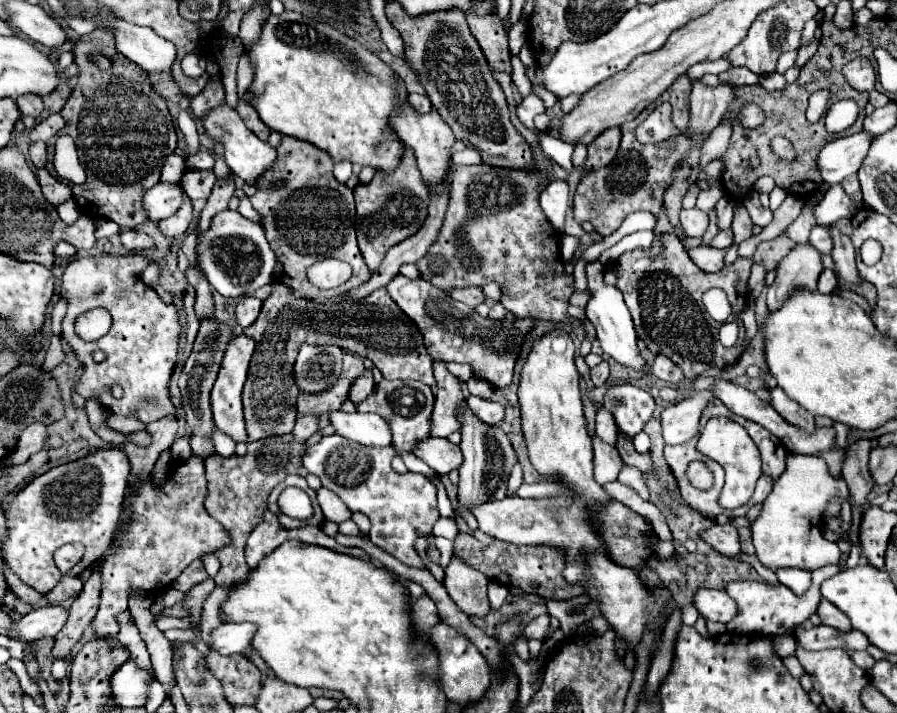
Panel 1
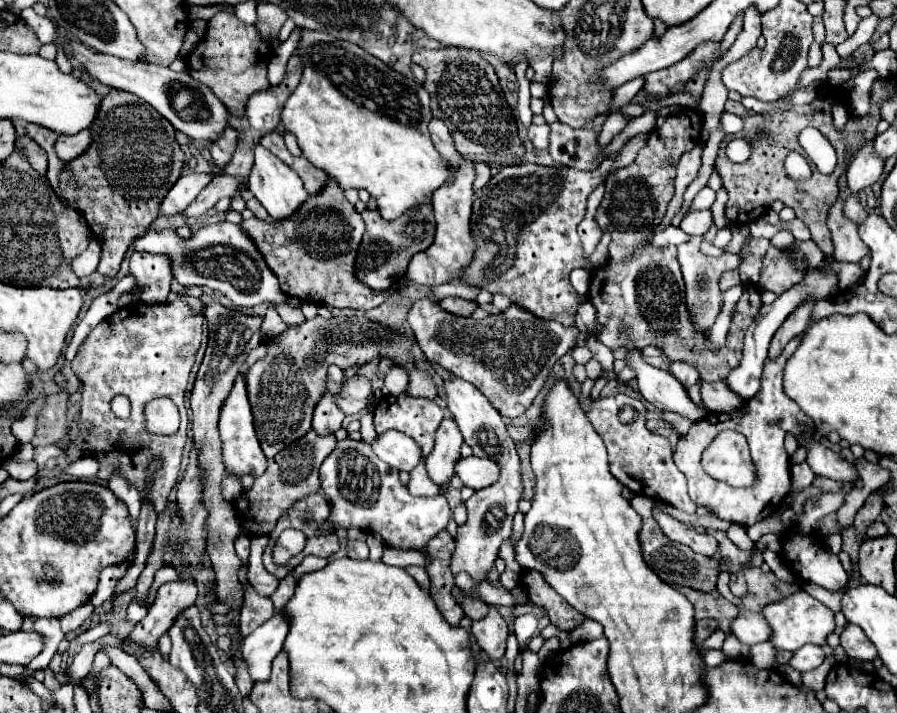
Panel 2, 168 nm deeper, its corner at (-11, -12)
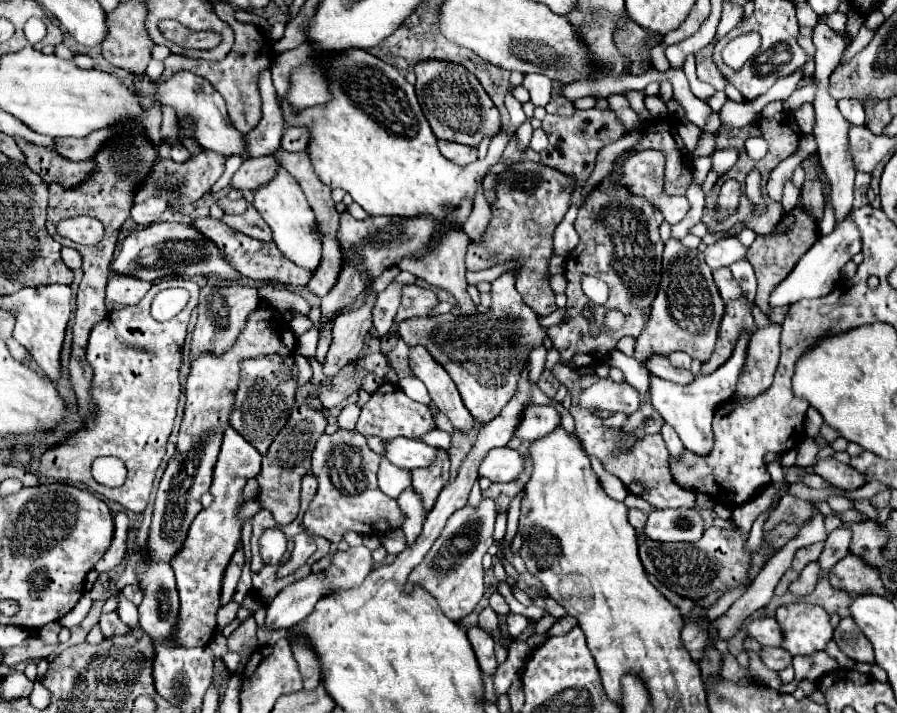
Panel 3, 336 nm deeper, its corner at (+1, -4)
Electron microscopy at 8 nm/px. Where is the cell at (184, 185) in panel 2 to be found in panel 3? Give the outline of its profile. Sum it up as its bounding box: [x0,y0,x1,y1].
[130,194,168,226]

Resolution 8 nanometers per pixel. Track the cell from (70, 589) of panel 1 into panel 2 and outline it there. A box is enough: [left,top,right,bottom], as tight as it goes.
[60,600,94,634]

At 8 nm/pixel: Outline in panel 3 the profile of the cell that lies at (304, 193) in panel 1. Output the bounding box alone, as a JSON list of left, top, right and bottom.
[192,218,310,288]

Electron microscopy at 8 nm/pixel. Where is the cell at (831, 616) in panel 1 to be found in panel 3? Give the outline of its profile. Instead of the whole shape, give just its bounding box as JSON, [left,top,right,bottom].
[834,618,874,664]

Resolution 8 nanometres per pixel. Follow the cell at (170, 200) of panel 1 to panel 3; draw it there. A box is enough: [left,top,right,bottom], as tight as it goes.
[232,156,282,190]

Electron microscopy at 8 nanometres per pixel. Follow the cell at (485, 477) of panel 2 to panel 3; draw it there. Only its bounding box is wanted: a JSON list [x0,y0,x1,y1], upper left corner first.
[480,446,524,482]

